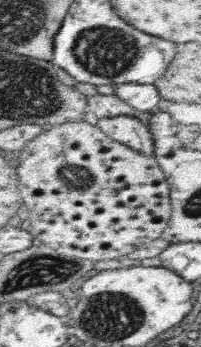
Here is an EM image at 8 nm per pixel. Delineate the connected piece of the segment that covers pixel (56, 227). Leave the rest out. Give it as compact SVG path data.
M87 121L78 123L64 123L60 125L52 125L52 129L43 131L40 136L36 136L34 140L30 140L30 146L26 150L20 151L21 157L19 166L17 167L18 188L23 200L29 210L30 225L28 232L33 237L38 238L44 245L57 250L60 254L73 258L87 259L94 262L112 259L126 258L130 252L141 248L146 244L150 244L152 240L160 238L162 232L169 224L171 217L171 202L169 199L170 185L158 166L155 156L144 156L136 152L132 148L128 148L125 144L120 144L116 140L112 140L106 133L102 132L97 125L92 125Z

